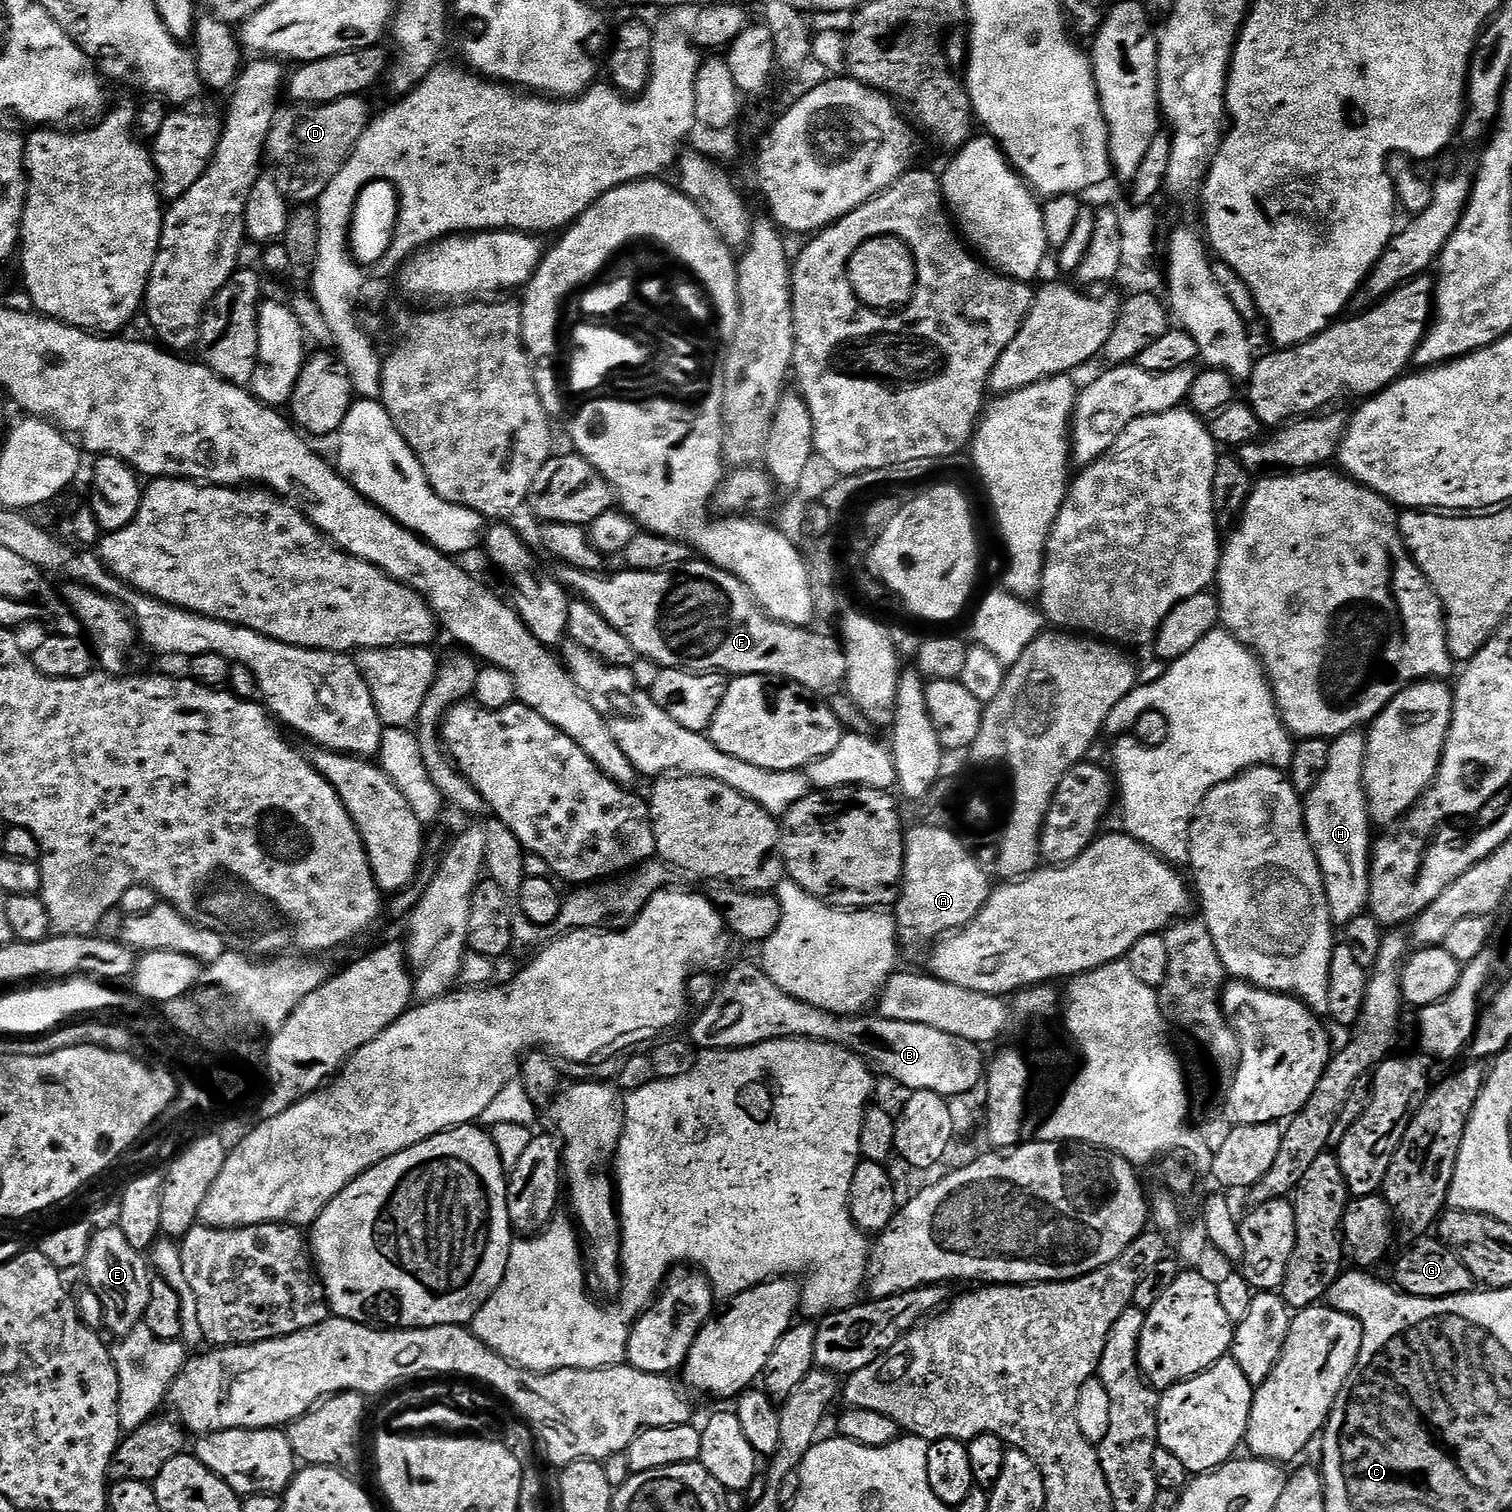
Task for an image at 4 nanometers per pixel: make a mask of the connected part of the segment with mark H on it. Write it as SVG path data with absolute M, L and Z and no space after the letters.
M1357 730L1335 737L1330 743L1330 759L1322 774L1318 786L1309 792L1303 801L1304 825L1308 827L1308 836L1312 840L1312 849L1320 863L1320 872L1324 875L1324 889L1328 895L1328 908L1332 912L1332 923L1336 926L1348 924L1365 911L1368 902L1368 877L1370 875L1370 849L1374 844L1374 835L1368 829L1368 799L1364 793L1364 759L1368 745L1365 733Z

